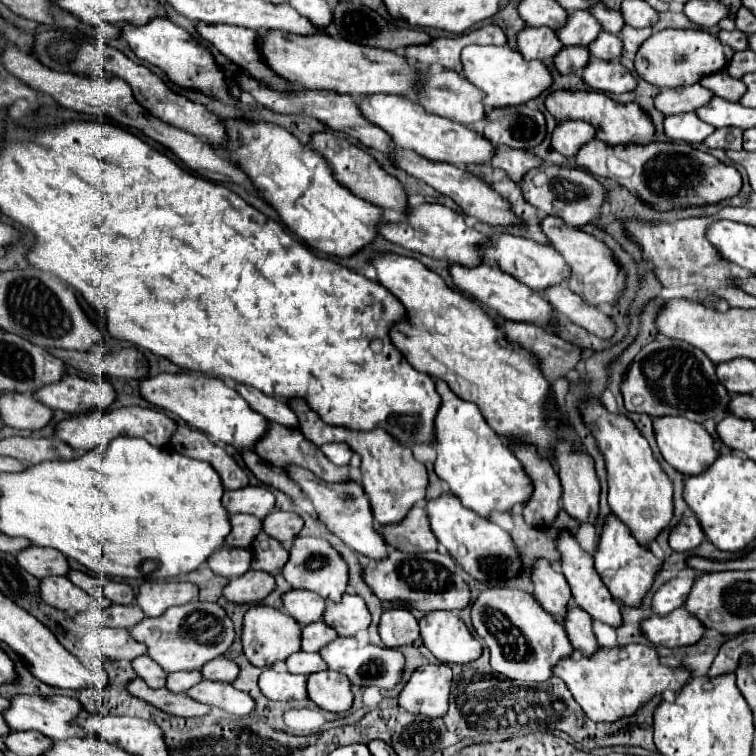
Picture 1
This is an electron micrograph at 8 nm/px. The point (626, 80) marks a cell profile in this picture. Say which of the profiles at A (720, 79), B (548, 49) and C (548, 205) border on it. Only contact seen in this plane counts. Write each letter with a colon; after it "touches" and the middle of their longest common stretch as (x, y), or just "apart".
A: apart
B: apart
C: apart

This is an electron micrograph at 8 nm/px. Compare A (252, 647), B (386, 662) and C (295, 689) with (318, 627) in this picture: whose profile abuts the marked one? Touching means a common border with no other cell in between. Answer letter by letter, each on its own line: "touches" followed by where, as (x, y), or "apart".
A: touches (300, 637)
B: touches (325, 643)
C: apart

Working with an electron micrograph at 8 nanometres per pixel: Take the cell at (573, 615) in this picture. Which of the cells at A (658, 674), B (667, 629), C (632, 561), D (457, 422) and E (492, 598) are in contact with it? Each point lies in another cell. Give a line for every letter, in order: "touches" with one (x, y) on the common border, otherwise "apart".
A: touches (587, 655)
B: apart
C: apart
D: apart
E: touches (568, 638)

